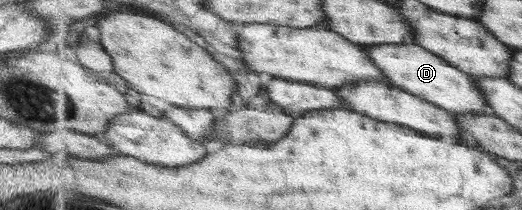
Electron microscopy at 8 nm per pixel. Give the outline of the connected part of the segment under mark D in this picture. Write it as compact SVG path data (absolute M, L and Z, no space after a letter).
M416 43L368 45L367 53L382 68L394 86L405 89L418 97L424 97L452 113L484 114L492 109L488 105L485 93L477 84L478 76L451 65L446 59L421 45Z

